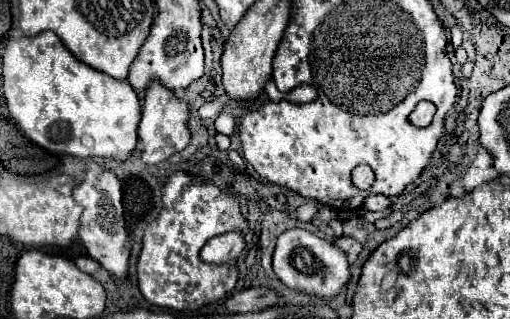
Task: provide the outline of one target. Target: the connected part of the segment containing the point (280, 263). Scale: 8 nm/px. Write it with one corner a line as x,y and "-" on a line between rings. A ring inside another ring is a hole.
301,228
287,230
277,238
277,248
273,254
273,270
275,276
287,288
301,294
311,294
321,300
333,300
351,280
351,266
347,262
347,254
335,244

